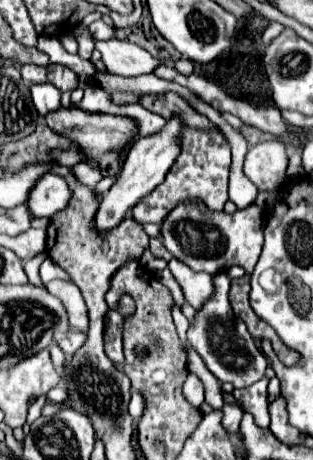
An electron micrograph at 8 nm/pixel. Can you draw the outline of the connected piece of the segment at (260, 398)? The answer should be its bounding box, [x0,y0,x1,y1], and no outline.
[233,378,269,428]

